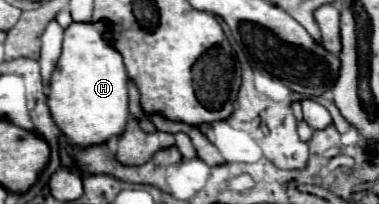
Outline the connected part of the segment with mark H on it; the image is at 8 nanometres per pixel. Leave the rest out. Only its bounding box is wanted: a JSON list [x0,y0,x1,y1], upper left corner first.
[47,19,129,147]

